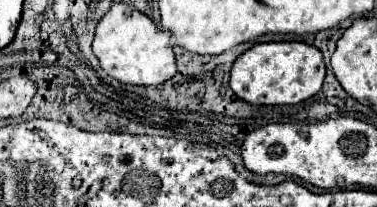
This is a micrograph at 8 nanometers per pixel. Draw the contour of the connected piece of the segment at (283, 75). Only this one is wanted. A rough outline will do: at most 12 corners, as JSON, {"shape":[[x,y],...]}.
{"shape":[[305,42],[255,44],[229,86],[249,104],[299,104],[325,62]]}

